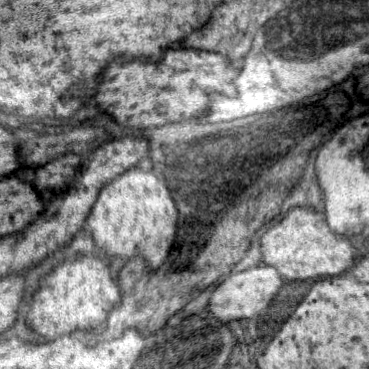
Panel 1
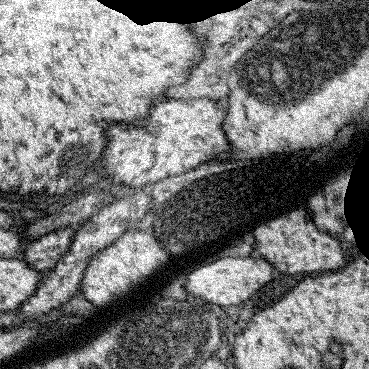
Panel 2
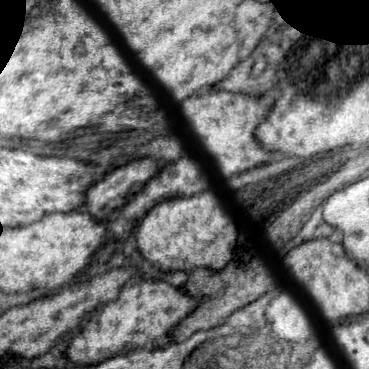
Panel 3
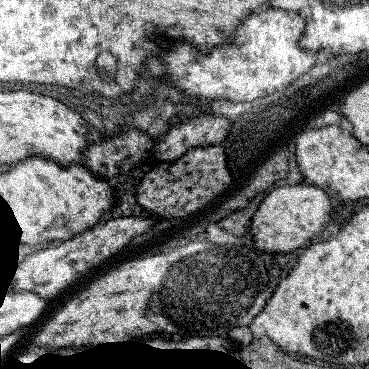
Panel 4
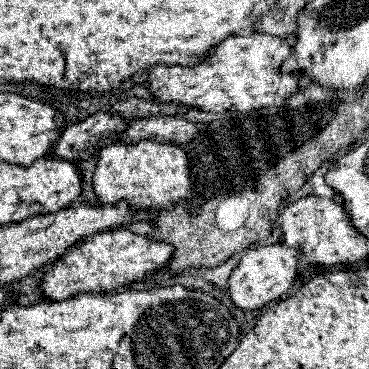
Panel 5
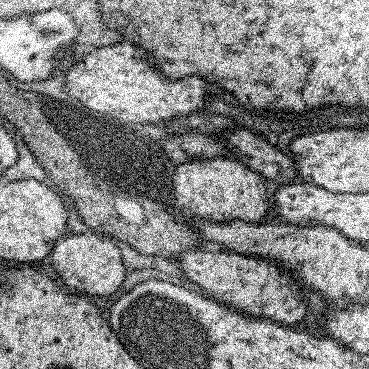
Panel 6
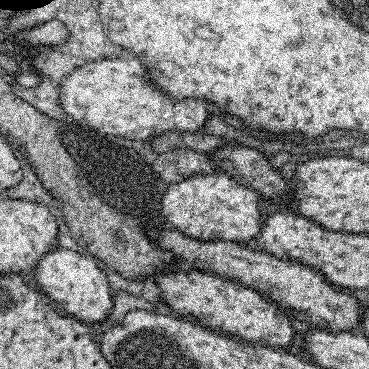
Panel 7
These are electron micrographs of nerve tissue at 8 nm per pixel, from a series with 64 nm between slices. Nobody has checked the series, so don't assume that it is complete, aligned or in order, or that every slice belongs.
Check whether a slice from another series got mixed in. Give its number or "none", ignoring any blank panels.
none

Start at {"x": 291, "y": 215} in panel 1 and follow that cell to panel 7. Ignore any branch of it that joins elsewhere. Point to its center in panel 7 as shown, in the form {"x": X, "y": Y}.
{"x": 16, "y": 234}

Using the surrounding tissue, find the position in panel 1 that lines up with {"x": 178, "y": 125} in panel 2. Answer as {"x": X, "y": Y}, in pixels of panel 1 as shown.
{"x": 195, "y": 73}

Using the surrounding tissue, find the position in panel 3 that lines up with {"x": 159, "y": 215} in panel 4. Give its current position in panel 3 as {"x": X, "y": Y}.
{"x": 160, "y": 258}

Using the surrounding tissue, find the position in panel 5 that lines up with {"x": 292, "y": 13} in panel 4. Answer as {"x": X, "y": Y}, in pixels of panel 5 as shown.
{"x": 267, "y": 42}

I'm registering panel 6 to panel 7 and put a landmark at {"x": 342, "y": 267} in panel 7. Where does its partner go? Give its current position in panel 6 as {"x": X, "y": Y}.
{"x": 352, "y": 221}

